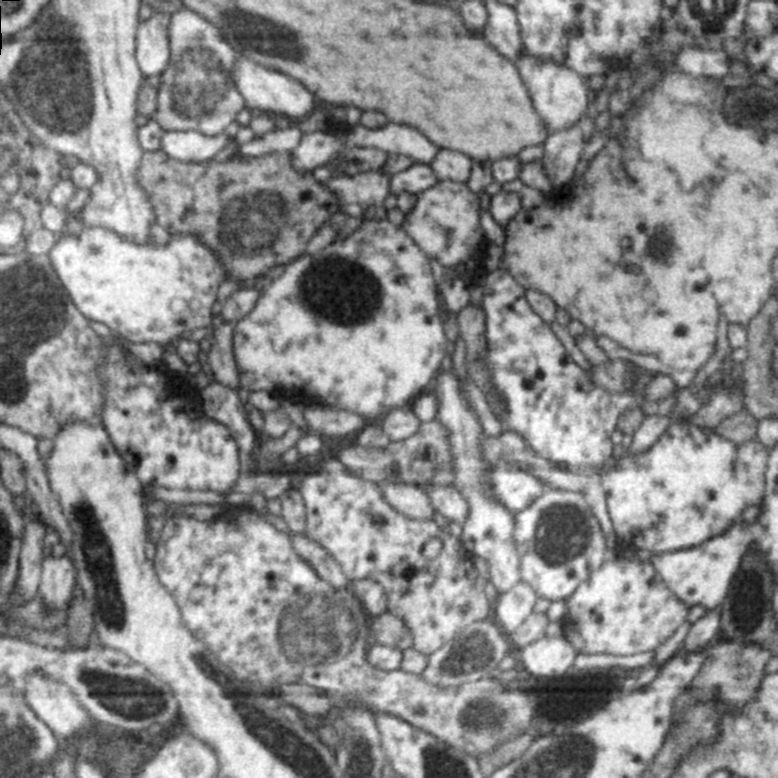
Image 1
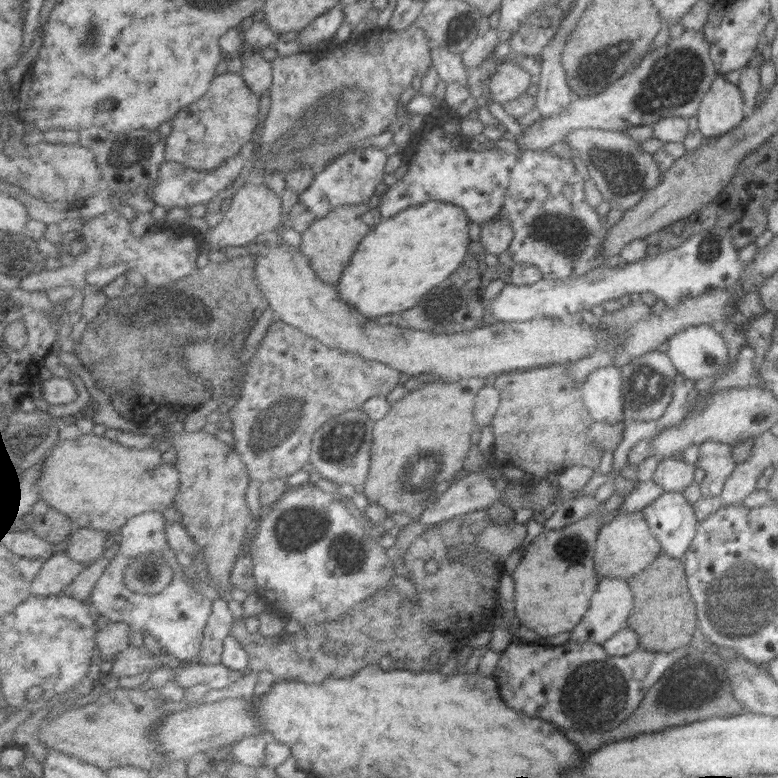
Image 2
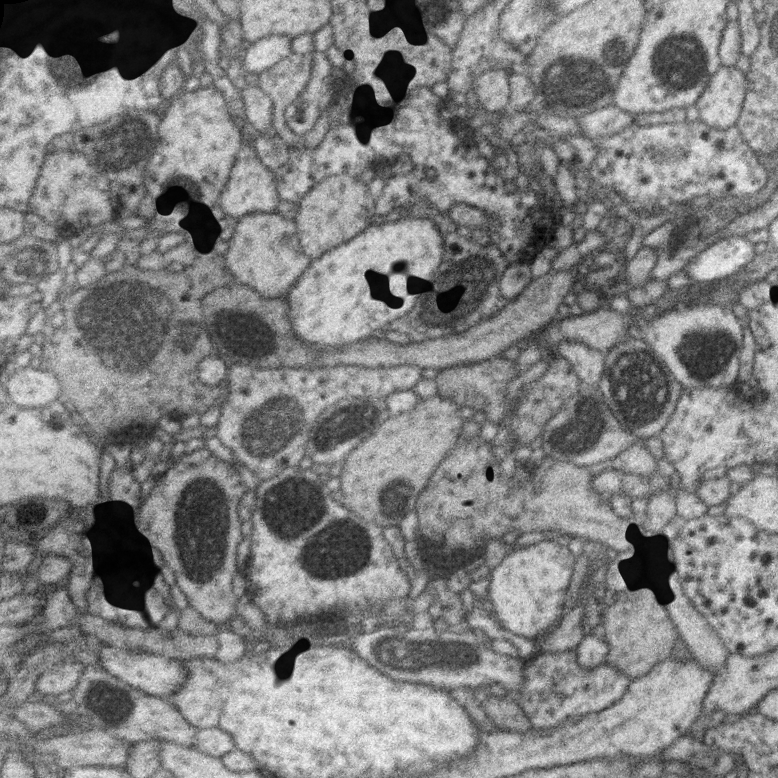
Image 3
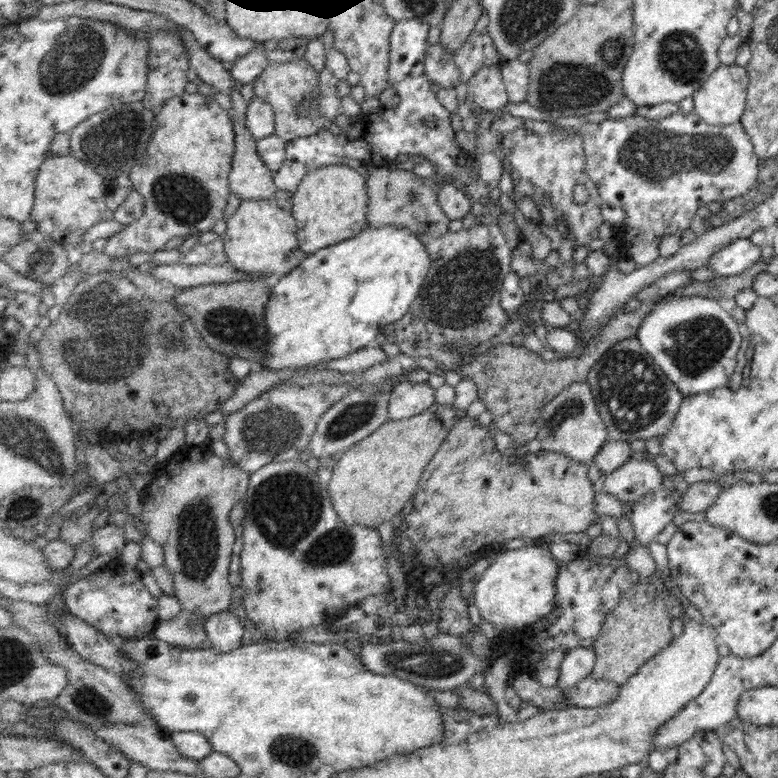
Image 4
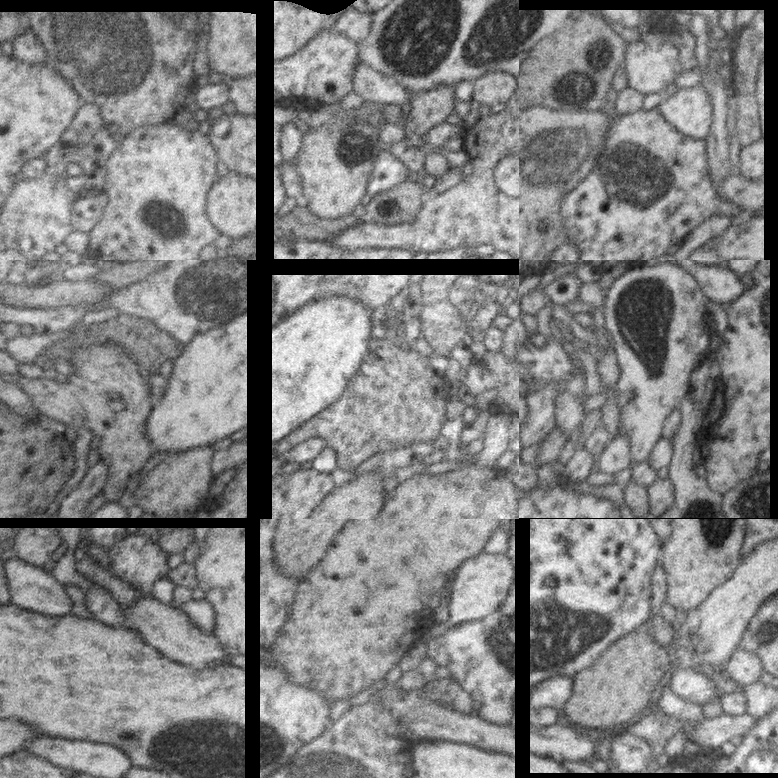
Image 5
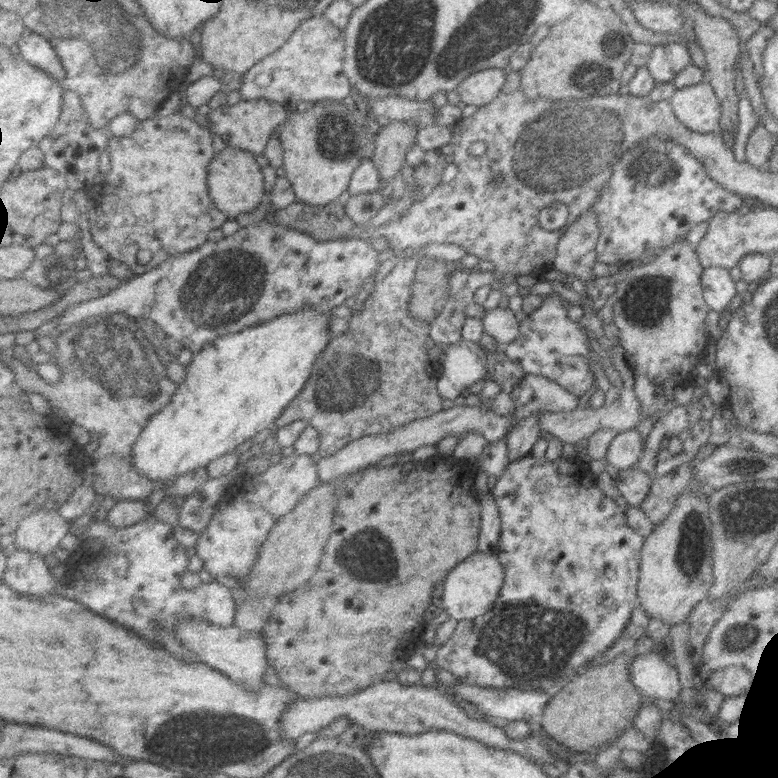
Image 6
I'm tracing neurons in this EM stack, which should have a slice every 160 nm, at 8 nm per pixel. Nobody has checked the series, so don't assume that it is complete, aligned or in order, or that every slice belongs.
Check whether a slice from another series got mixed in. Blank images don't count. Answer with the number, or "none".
1

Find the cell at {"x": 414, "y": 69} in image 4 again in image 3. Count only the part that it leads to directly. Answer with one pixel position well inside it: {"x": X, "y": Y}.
{"x": 448, "y": 170}

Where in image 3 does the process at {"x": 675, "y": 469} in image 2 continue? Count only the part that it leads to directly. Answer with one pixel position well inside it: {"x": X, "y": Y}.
{"x": 636, "y": 459}

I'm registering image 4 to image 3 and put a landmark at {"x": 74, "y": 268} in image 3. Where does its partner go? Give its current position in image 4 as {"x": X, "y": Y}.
{"x": 74, "y": 268}

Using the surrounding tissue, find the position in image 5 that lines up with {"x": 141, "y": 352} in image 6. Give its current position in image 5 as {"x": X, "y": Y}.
{"x": 128, "y": 351}

